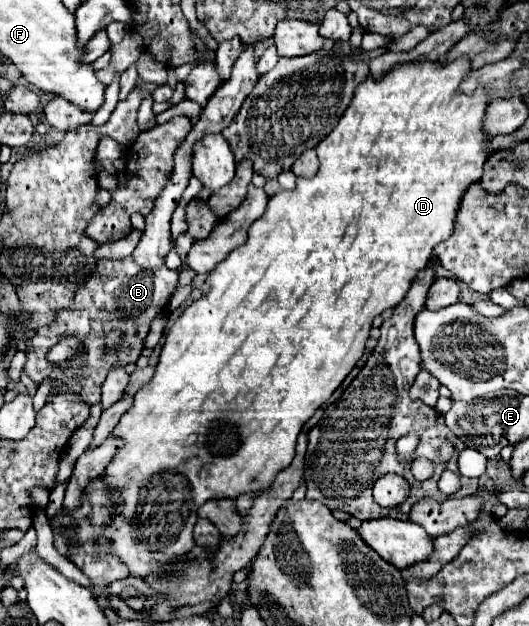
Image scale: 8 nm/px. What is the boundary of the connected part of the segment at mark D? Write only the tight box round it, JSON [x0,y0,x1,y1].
[102,57,488,579]

